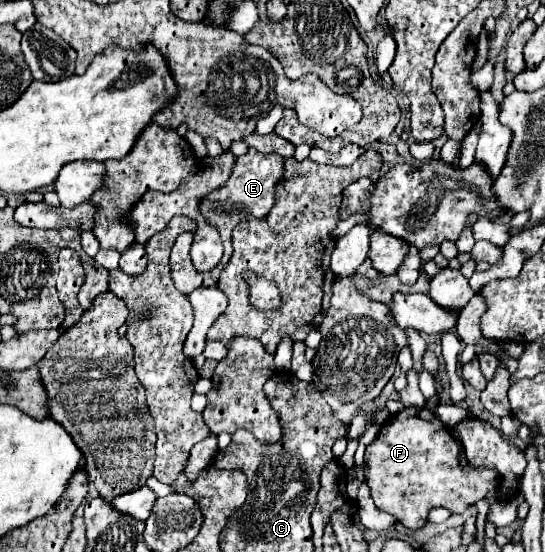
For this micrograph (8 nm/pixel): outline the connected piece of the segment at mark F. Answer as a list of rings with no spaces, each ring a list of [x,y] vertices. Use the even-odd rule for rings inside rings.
[[[406,407],[392,415],[366,447],[366,483],[374,505],[408,529],[422,529],[432,507],[464,507],[485,498],[498,485],[494,469],[458,467],[458,443],[426,407]]]

